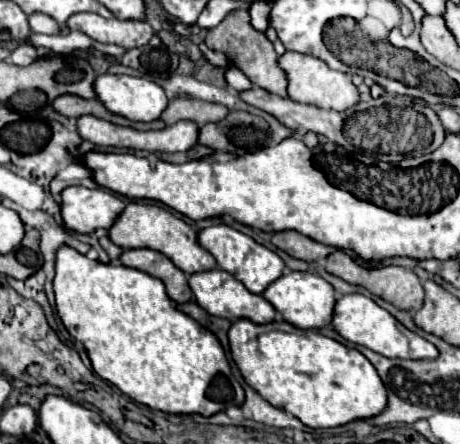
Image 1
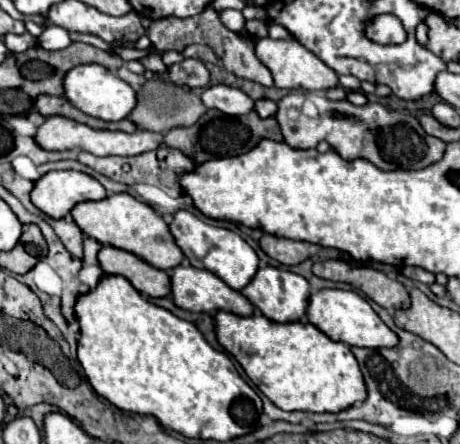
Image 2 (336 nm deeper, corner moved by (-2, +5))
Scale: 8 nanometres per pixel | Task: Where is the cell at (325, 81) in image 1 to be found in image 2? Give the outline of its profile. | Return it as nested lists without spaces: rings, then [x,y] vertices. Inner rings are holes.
[[[294,37],[290,39],[258,39],[256,41],[256,57],[270,69],[274,77],[274,85],[282,89],[296,89],[296,91],[326,91],[338,85],[338,75],[324,65],[314,53],[310,53],[302,43],[298,43]]]

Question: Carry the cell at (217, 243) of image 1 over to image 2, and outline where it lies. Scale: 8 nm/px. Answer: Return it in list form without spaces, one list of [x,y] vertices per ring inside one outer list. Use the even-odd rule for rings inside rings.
[[[184,209],[174,213],[174,219],[168,227],[170,227],[170,233],[172,233],[176,245],[182,249],[182,253],[186,255],[186,259],[190,261],[192,267],[212,271],[228,287],[232,287],[236,291],[244,289],[250,283],[250,279],[254,277],[254,273],[258,269],[258,255],[240,235],[232,233],[230,229],[208,225],[202,219],[198,219],[196,215],[192,215],[190,211],[184,211]]]

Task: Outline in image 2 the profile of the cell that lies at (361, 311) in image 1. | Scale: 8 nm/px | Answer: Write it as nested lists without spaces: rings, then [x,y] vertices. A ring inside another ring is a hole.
[[[320,289],[310,295],[308,307],[306,307],[308,321],[318,327],[324,335],[328,335],[332,341],[340,341],[354,347],[394,347],[398,343],[396,333],[390,331],[382,319],[372,311],[370,303],[360,297],[356,291],[344,291],[344,289]]]

